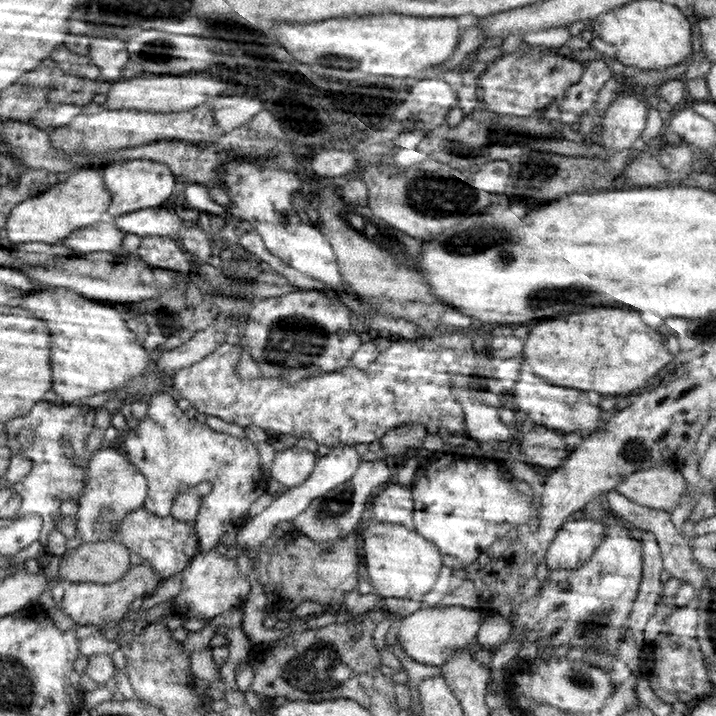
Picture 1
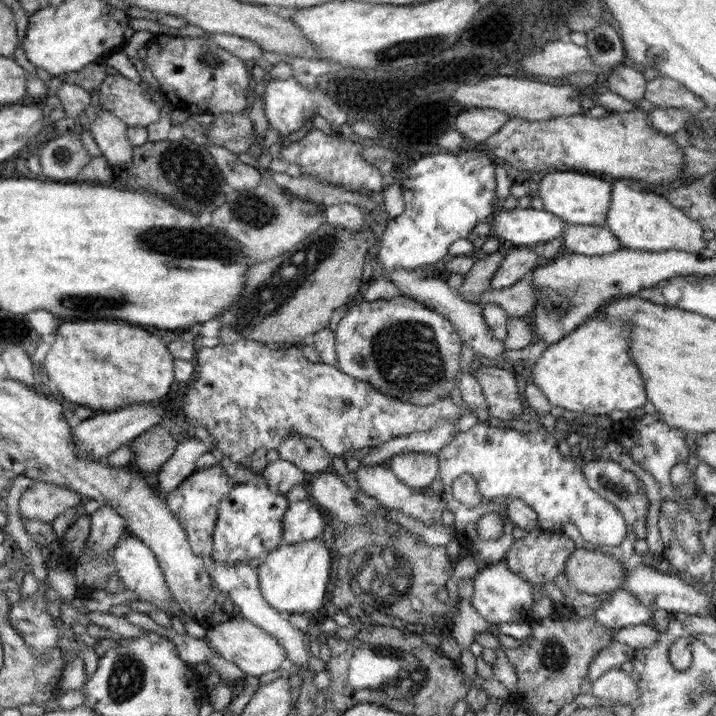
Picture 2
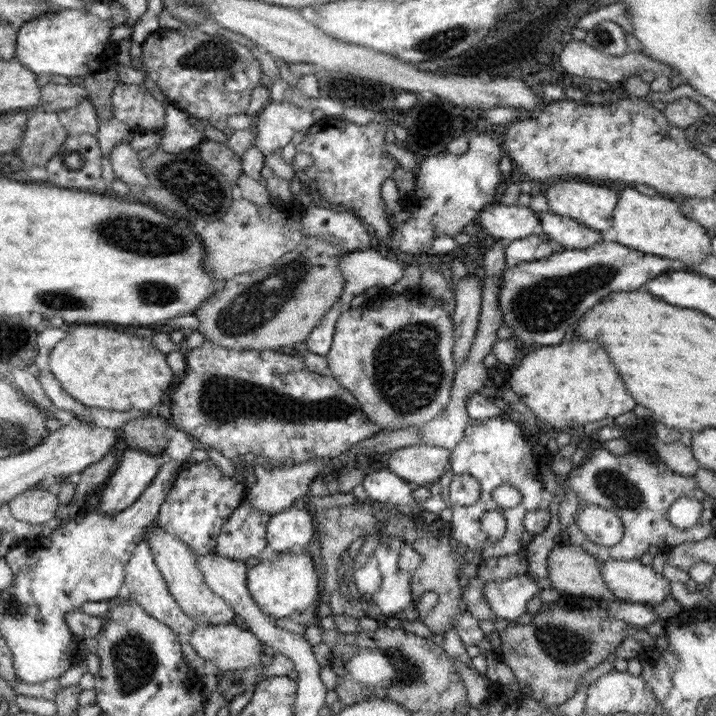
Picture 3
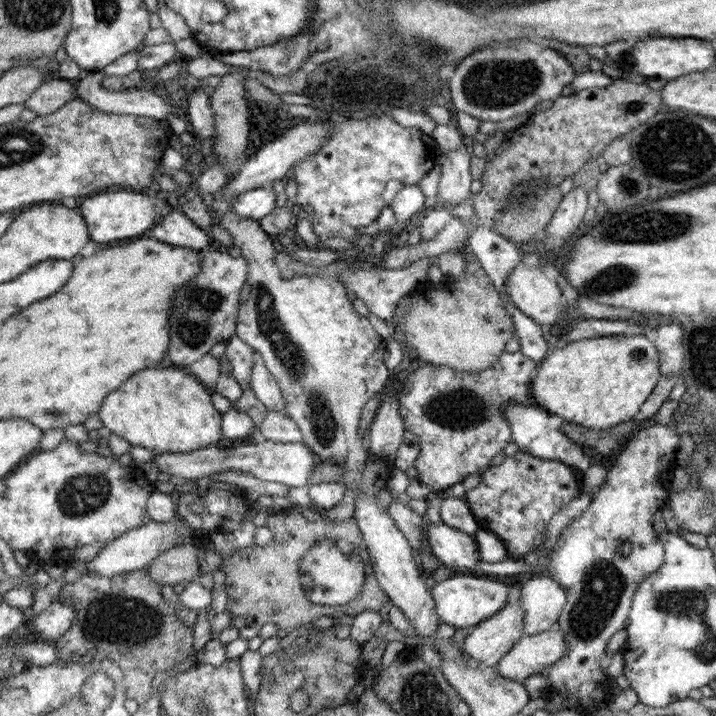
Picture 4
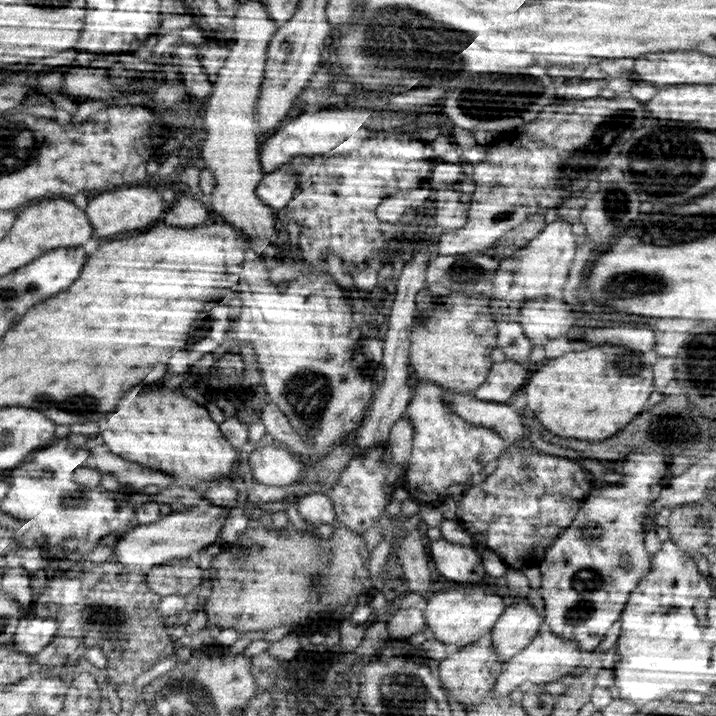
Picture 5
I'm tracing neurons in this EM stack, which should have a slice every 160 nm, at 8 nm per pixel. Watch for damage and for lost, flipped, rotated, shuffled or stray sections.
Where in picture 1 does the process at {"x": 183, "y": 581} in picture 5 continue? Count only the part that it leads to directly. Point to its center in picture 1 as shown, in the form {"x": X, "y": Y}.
{"x": 107, "y": 562}

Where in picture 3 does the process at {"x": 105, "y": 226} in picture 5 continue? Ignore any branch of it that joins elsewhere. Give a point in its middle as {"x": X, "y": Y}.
{"x": 592, "y": 205}

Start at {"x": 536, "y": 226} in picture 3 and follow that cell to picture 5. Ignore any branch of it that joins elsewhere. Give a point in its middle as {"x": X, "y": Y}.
{"x": 276, "y": 189}

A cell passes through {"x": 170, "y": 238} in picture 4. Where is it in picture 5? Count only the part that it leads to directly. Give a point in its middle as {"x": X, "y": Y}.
{"x": 188, "y": 213}

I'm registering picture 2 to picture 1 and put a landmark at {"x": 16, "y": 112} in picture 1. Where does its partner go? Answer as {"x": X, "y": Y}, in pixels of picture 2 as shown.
{"x": 689, "y": 120}

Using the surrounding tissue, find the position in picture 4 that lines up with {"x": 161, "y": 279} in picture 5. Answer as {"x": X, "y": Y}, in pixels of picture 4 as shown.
{"x": 152, "y": 287}

